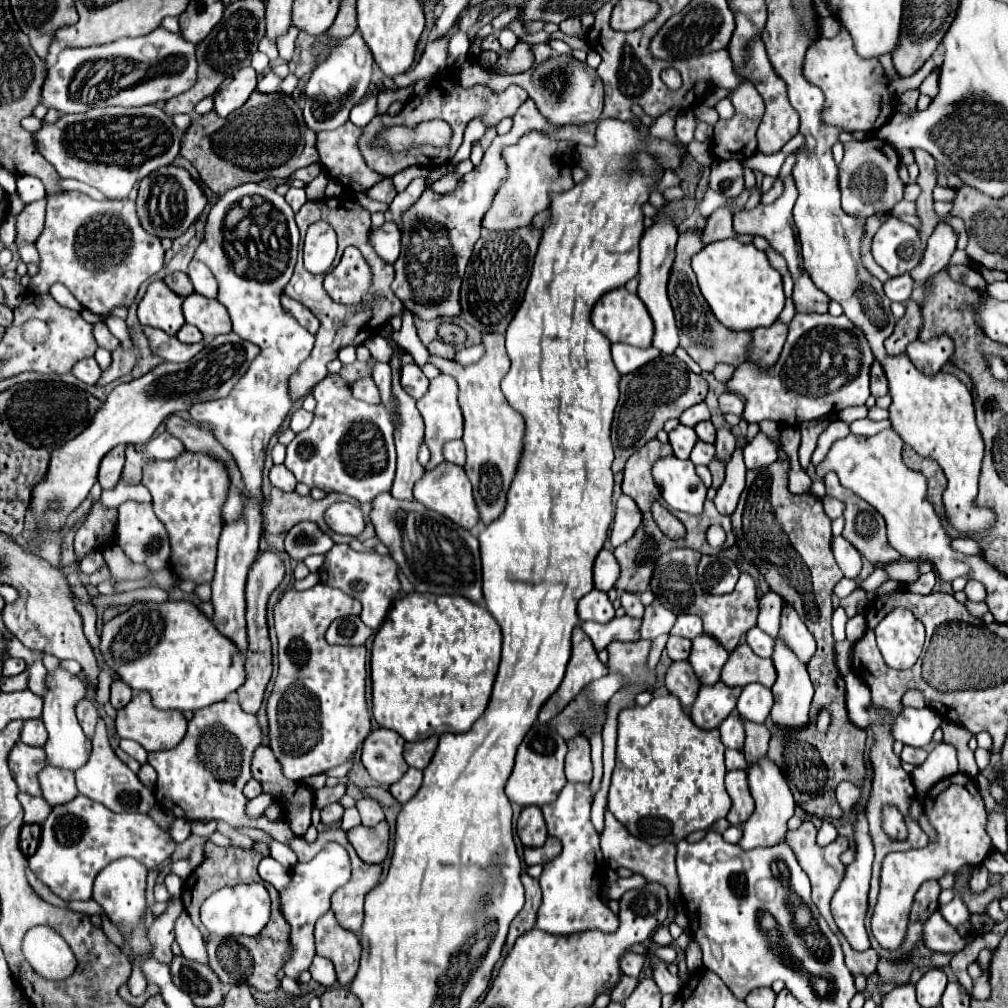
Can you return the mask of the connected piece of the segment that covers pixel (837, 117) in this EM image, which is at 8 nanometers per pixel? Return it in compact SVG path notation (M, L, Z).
M844 30L840 36L826 40L830 45L811 45L805 55L803 74L810 84L818 86L824 92L822 120L826 124L842 126L846 130L874 130L886 124L894 110L894 98L888 92L888 86L882 82L882 66L876 58L860 58L854 50L852 36Z

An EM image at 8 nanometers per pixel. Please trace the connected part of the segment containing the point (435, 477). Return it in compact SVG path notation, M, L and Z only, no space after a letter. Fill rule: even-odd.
M442 462L442 464L438 464L438 468L424 472L424 476L414 484L414 498L418 502L422 502L428 510L444 514L446 518L450 518L452 522L462 526L464 530L472 530L480 520L480 514L478 514L478 508L476 508L474 496L472 496L470 480L468 480L464 468L458 468L456 464Z

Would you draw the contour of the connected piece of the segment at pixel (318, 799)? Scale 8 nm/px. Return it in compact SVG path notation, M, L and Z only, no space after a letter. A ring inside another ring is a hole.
M336 784L332 790L316 790L314 792L314 806L318 808L318 810L322 810L326 804L332 804L332 802L338 802L342 796L344 796L344 792L346 792L346 784Z

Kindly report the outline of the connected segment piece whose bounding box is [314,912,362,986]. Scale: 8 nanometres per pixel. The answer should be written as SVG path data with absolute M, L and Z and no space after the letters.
M326 912L316 924L314 938L316 938L316 954L332 960L338 974L338 984L348 986L356 976L362 950L358 934L344 930L336 922L334 912Z

